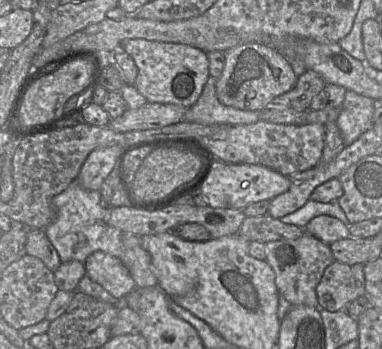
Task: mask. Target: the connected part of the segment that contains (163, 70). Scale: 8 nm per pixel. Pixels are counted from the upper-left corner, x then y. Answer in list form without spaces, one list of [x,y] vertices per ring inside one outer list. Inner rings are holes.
[[[133,38],[123,40],[120,48],[134,60],[138,69],[134,86],[149,103],[174,104],[188,109],[195,104],[210,76],[207,53],[194,46]]]

